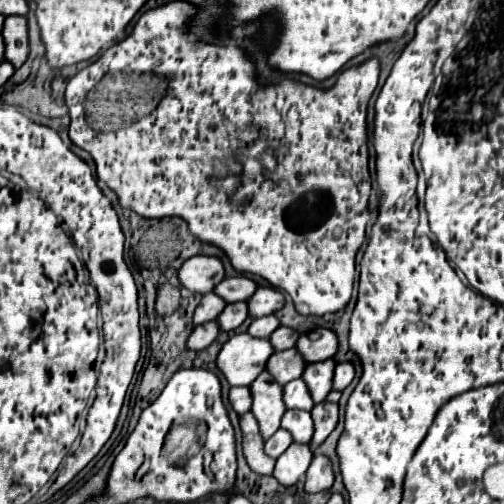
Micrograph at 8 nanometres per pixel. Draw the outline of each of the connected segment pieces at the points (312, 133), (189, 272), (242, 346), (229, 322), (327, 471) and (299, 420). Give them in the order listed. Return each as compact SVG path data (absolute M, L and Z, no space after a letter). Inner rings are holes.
M172 1L168 5L150 9L136 21L128 37L104 51L94 63L80 69L66 87L66 105L72 117L70 139L92 155L98 179L116 191L122 207L130 207L148 219L172 215L182 217L200 241L224 249L236 271L260 275L272 287L290 293L300 315L320 317L326 313L336 313L350 301L354 257L366 237L368 199L372 194L366 111L368 101L378 85L378 59L372 57L358 67L342 71L336 85L328 91L306 87L290 79L280 81L276 87L262 89L256 81L254 63L236 43L202 43L190 37L186 23L196 13L198 9L186 1ZM154 69L156 107L152 111L140 105L130 105L130 115L96 115L96 119L94 115L88 117L88 93L108 71L154 73ZM264 137L280 141L276 169L264 171L262 183L256 187L250 201L230 203L228 195L210 187L208 179L244 175L238 153Z
M196 255L180 269L180 285L192 293L210 293L224 277L224 263L218 257Z
M240 333L224 343L216 363L232 387L252 385L252 381L266 369L272 353L274 347L268 339L256 339L248 333Z
M238 301L238 303L230 303L216 321L220 323L222 331L230 331L230 329L240 327L246 321L246 317L248 317L248 303Z
M316 455L306 473L306 489L308 493L318 493L330 489L334 483L332 461L326 455Z
M288 411L284 415L282 429L290 431L296 443L310 443L314 435L314 421L308 411Z

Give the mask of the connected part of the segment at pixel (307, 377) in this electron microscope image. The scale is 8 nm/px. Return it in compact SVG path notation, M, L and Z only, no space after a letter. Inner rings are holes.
M326 359L326 361L320 361L320 363L306 365L306 371L304 371L302 379L306 381L306 385L312 393L312 399L316 403L322 403L326 399L326 395L332 391L334 367L336 367L334 359Z

